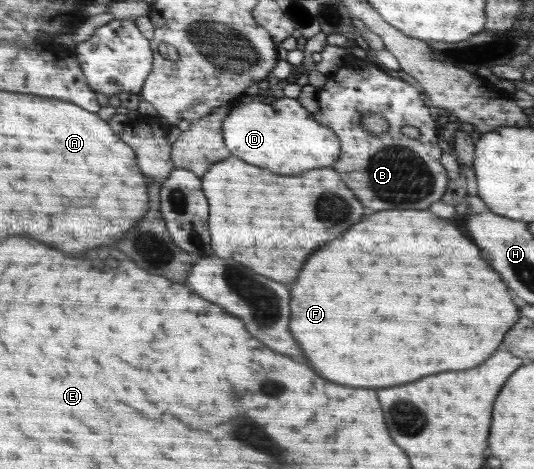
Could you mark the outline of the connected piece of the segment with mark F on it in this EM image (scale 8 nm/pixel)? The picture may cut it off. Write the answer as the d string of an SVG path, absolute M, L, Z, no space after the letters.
M386 210L366 216L366 220L362 220L362 224L356 224L350 232L346 232L346 236L334 240L334 244L326 244L322 252L314 252L314 256L310 256L310 264L306 264L306 272L302 272L302 280L294 284L294 336L298 336L298 344L306 348L306 356L320 376L356 388L386 388L386 386L414 382L418 378L446 370L474 368L496 352L502 338L516 322L518 322L518 308L512 304L512 298L500 274L494 272L480 258L480 248L458 226L450 224L444 218L434 216L428 210Z

